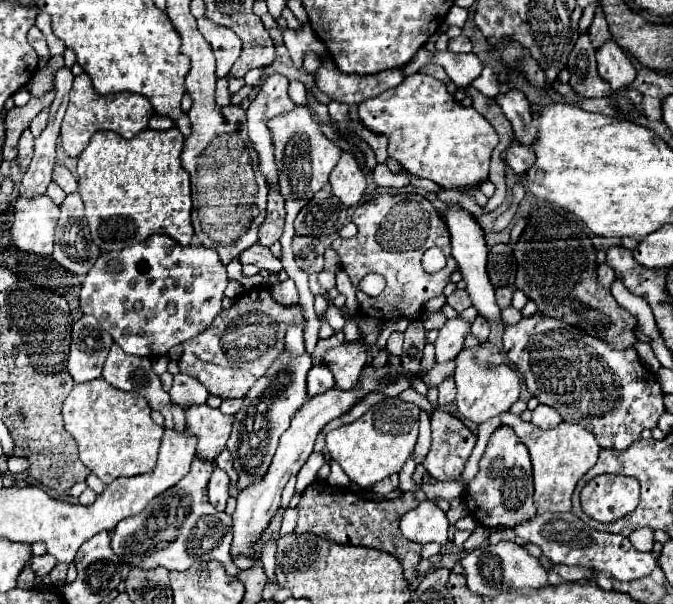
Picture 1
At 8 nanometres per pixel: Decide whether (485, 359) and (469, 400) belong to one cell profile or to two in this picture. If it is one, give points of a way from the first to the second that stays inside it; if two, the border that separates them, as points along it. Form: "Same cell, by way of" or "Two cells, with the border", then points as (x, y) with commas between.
Same cell, by way of (475, 380)

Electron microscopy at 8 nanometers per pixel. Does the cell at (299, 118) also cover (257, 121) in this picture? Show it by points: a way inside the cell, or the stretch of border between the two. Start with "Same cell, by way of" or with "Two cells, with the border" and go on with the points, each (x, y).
Two cells, with the border (278, 184), (278, 172), (273, 154), (273, 145), (271, 144), (271, 135), (269, 130), (267, 130), (267, 120), (284, 113), (289, 113), (296, 106)

